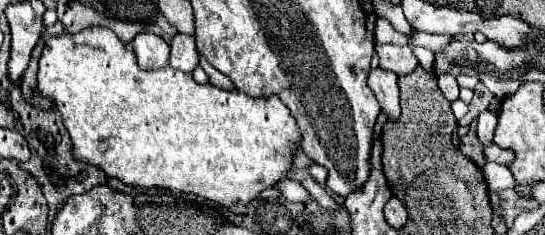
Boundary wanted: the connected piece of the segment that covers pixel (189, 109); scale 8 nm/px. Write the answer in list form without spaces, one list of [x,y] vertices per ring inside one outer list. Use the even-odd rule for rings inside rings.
[[[92,27],[92,29],[84,29],[76,35],[62,33],[58,37],[46,39],[42,55],[40,55],[40,63],[38,63],[38,91],[42,97],[52,99],[56,111],[62,115],[64,127],[68,129],[70,139],[72,139],[74,161],[94,165],[94,167],[102,169],[108,177],[116,177],[122,183],[132,185],[132,187],[160,187],[160,189],[170,189],[170,191],[194,193],[194,195],[200,195],[202,199],[214,201],[214,203],[230,209],[232,213],[242,213],[244,205],[248,205],[260,191],[274,187],[274,183],[280,181],[288,173],[288,169],[292,167],[292,151],[298,149],[298,141],[300,141],[300,131],[296,127],[294,117],[290,115],[288,107],[276,95],[272,95],[270,99],[264,99],[264,97],[254,99],[240,91],[224,91],[214,85],[200,85],[192,79],[192,75],[182,73],[172,67],[162,67],[160,71],[142,71],[136,65],[136,55],[134,55],[132,47],[122,43],[114,35],[114,31],[108,27]]]

